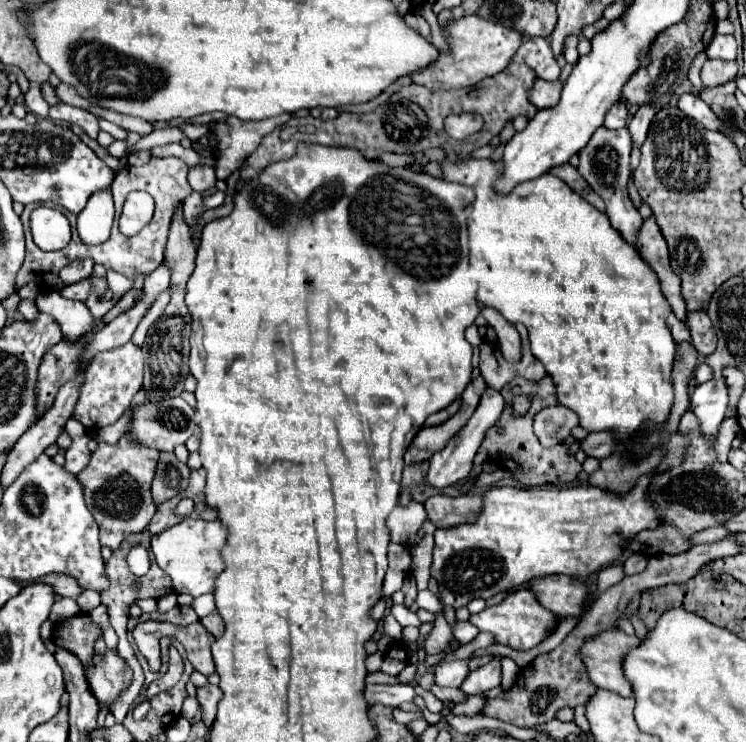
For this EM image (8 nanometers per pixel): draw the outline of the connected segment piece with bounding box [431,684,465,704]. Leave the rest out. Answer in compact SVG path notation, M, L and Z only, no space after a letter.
M437 684L431 686L431 692L433 692L439 700L451 700L453 704L461 702L463 696L465 696L459 688L441 688L441 686L437 686Z

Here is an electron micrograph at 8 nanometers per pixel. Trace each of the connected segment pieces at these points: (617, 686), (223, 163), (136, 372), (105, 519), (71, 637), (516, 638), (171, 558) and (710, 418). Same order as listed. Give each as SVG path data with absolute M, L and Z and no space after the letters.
M609 630L587 640L581 648L581 656L593 684L621 696L633 696L633 688L623 672L623 660L625 654L639 644L637 636L627 636L621 630Z
M281 114L261 122L243 122L233 116L227 120L217 120L213 130L217 140L217 178L227 180L235 170L241 168L241 164L259 146L263 137L273 132L277 126L285 124L289 118L291 114Z
M133 342L97 354L95 364L91 364L91 372L85 372L85 384L81 386L73 418L83 422L87 430L97 430L117 422L129 408L137 390L141 388L141 382L143 382L143 352Z
M127 434L121 436L117 444L99 442L97 450L91 454L87 468L77 474L77 480L83 486L85 504L99 524L103 546L117 550L127 536L145 530L145 526L153 518L157 506L153 506L151 498L151 480L155 474L157 458L157 450L149 450L139 442L133 442L133 438L129 438Z
M77 614L55 624L55 644L75 654L83 666L93 662L93 646L101 636L99 624L95 624L87 614Z
M517 588L509 592L509 596L501 604L485 608L481 614L473 614L469 622L475 624L481 632L495 634L499 644L505 644L513 650L531 650L537 644L541 644L549 634L555 632L559 624L559 616L543 608L531 588Z
M183 518L173 528L153 536L151 550L155 560L163 572L167 572L173 580L173 588L177 594L191 594L201 596L215 590L215 578L225 568L223 558L219 556L219 548L225 544L227 530L219 520L205 522L195 518Z
M709 380L699 384L691 392L693 412L701 422L701 430L705 440L713 440L717 436L719 424L725 418L727 410L727 384L725 380Z

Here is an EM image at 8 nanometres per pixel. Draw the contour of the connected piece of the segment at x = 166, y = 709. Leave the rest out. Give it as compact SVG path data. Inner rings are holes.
M187 664L187 670L183 674L183 678L171 688L171 692L161 692L157 694L155 698L151 698L151 710L149 714L145 716L147 722L151 724L171 724L173 718L175 718L175 712L181 712L181 704L187 696L185 692L185 682L189 680L189 674L193 672L193 666Z

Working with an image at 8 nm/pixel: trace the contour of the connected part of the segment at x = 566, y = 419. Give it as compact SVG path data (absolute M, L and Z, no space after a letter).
M549 406L535 414L533 430L535 436L543 446L561 444L569 434L571 428L577 426L577 414L563 406Z

